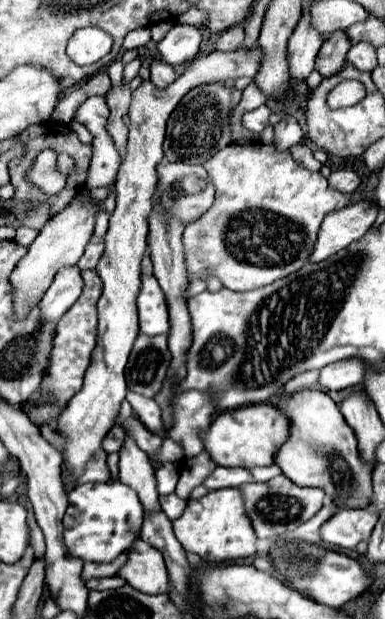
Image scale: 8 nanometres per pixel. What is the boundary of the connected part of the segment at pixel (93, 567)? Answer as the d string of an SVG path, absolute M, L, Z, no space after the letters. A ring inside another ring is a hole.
M121 553L115 561L109 563L85 563L83 565L83 581L91 579L91 577L113 577L117 573L117 569L125 563L125 553Z

